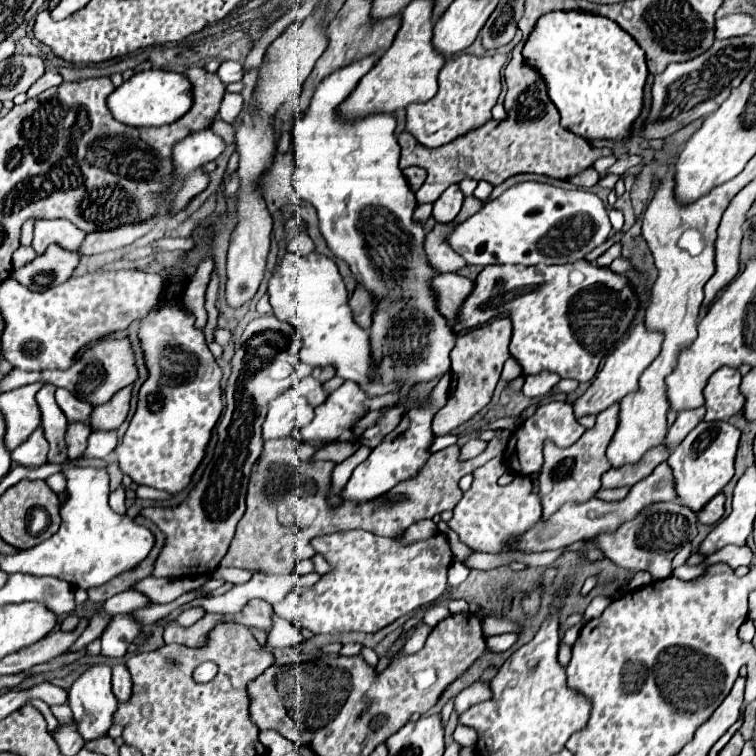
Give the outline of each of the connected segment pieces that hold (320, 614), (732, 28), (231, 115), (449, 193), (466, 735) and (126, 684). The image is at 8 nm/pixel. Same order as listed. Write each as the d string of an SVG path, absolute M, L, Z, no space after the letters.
M351 531L315 537L311 545L331 563L333 571L323 575L313 589L289 593L273 609L287 621L303 623L315 635L341 631L375 633L417 607L435 601L447 589L447 569L453 555L447 535L441 533L405 545L367 531Z
M745 13L727 15L719 21L715 21L715 39L727 39L727 37L741 37L747 35L753 29L753 17Z
M225 93L221 109L219 109L219 117L225 123L235 125L235 119L241 113L241 109L243 109L243 97L239 93Z
M451 185L443 195L433 203L433 217L437 223L451 223L463 205L463 193L457 185Z
M459 725L459 727L455 729L453 737L455 737L455 741L459 741L459 745L463 745L463 747L475 745L475 741L477 741L477 733L475 733L473 729L469 729L469 727L463 727L463 725Z
M125 665L113 667L113 695L117 697L119 703L129 701L131 697L131 675L127 673Z

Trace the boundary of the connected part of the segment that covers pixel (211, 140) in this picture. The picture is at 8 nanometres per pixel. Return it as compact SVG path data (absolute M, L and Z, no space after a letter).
M213 131L195 133L193 137L187 137L179 145L175 145L173 149L175 173L179 173L179 177L185 177L191 169L215 161L223 153L223 149L225 141Z

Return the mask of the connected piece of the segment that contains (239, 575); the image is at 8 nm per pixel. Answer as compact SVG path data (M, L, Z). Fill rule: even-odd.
M219 567L213 577L221 577L233 585L241 585L241 583L247 583L251 579L251 571L245 571L245 569L227 569L227 567Z

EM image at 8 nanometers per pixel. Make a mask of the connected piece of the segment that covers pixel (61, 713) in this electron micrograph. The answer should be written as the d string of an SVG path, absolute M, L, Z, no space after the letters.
M68 703L51 706L50 709L60 724L70 723L73 720L73 714Z

